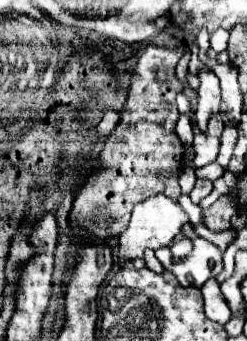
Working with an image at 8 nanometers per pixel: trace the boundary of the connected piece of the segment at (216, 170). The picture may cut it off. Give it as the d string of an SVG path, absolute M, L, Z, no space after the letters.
M212 161L212 163L204 165L204 167L194 169L194 173L196 173L196 179L208 179L208 181L214 181L214 179L218 179L218 177L224 173L224 167L220 167L216 161Z

